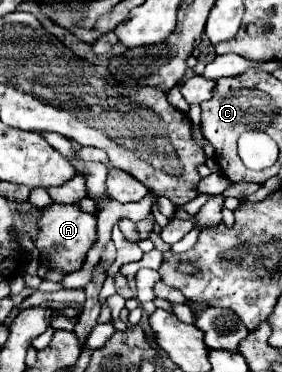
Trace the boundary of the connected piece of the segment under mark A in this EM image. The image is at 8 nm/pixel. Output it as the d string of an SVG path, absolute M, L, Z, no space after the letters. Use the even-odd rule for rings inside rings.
M51 203L43 209L43 215L37 223L37 227L41 229L41 233L35 237L35 247L39 251L47 251L51 253L51 263L53 269L63 271L63 273L71 273L81 269L87 251L93 247L97 235L97 219L91 213L85 213L83 209L79 209L79 203Z

